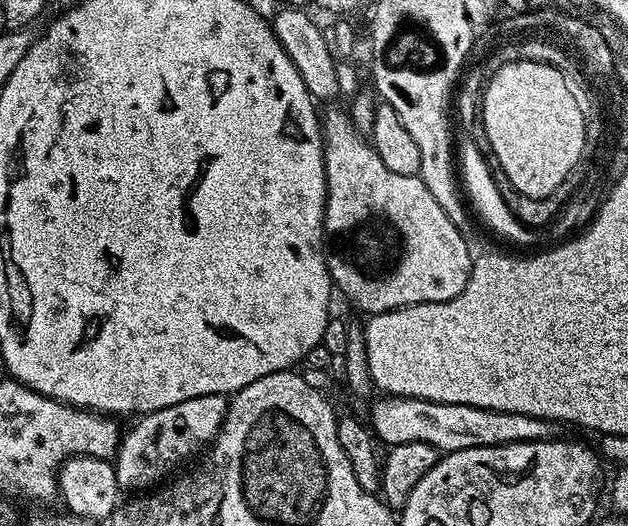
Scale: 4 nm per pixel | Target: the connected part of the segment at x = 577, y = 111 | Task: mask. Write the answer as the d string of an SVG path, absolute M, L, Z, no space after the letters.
M511 61L509 64L503 65L491 78L486 88L485 100L482 102L482 122L485 124L487 136L491 142L493 156L499 158L499 166L503 170L503 174L507 174L511 186L515 186L515 190L519 190L519 194L523 194L527 198L543 198L555 191L559 184L578 167L577 163L580 162L581 155L587 152L587 129L584 124L583 111L580 109L581 100L578 97L573 97L573 92L569 89L564 74L553 67L552 63L543 61Z

